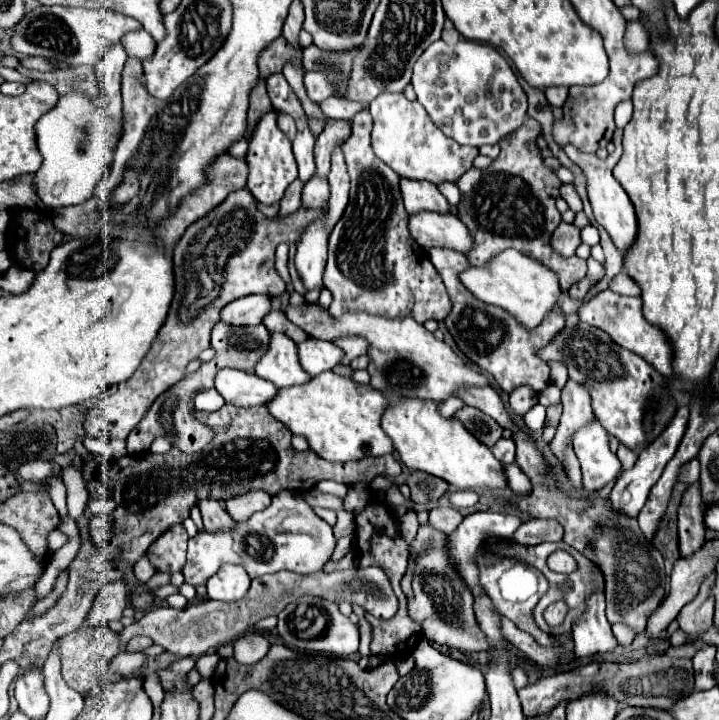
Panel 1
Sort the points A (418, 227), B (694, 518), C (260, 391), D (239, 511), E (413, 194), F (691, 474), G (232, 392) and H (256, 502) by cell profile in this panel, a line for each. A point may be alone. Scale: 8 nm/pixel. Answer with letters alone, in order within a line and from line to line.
A
B
C G
D H
E
F

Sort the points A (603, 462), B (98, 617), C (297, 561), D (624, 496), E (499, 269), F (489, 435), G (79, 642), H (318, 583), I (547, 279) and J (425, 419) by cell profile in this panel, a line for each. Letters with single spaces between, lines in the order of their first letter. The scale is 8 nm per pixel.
A
B
C
D
E I
F
G
H
J

